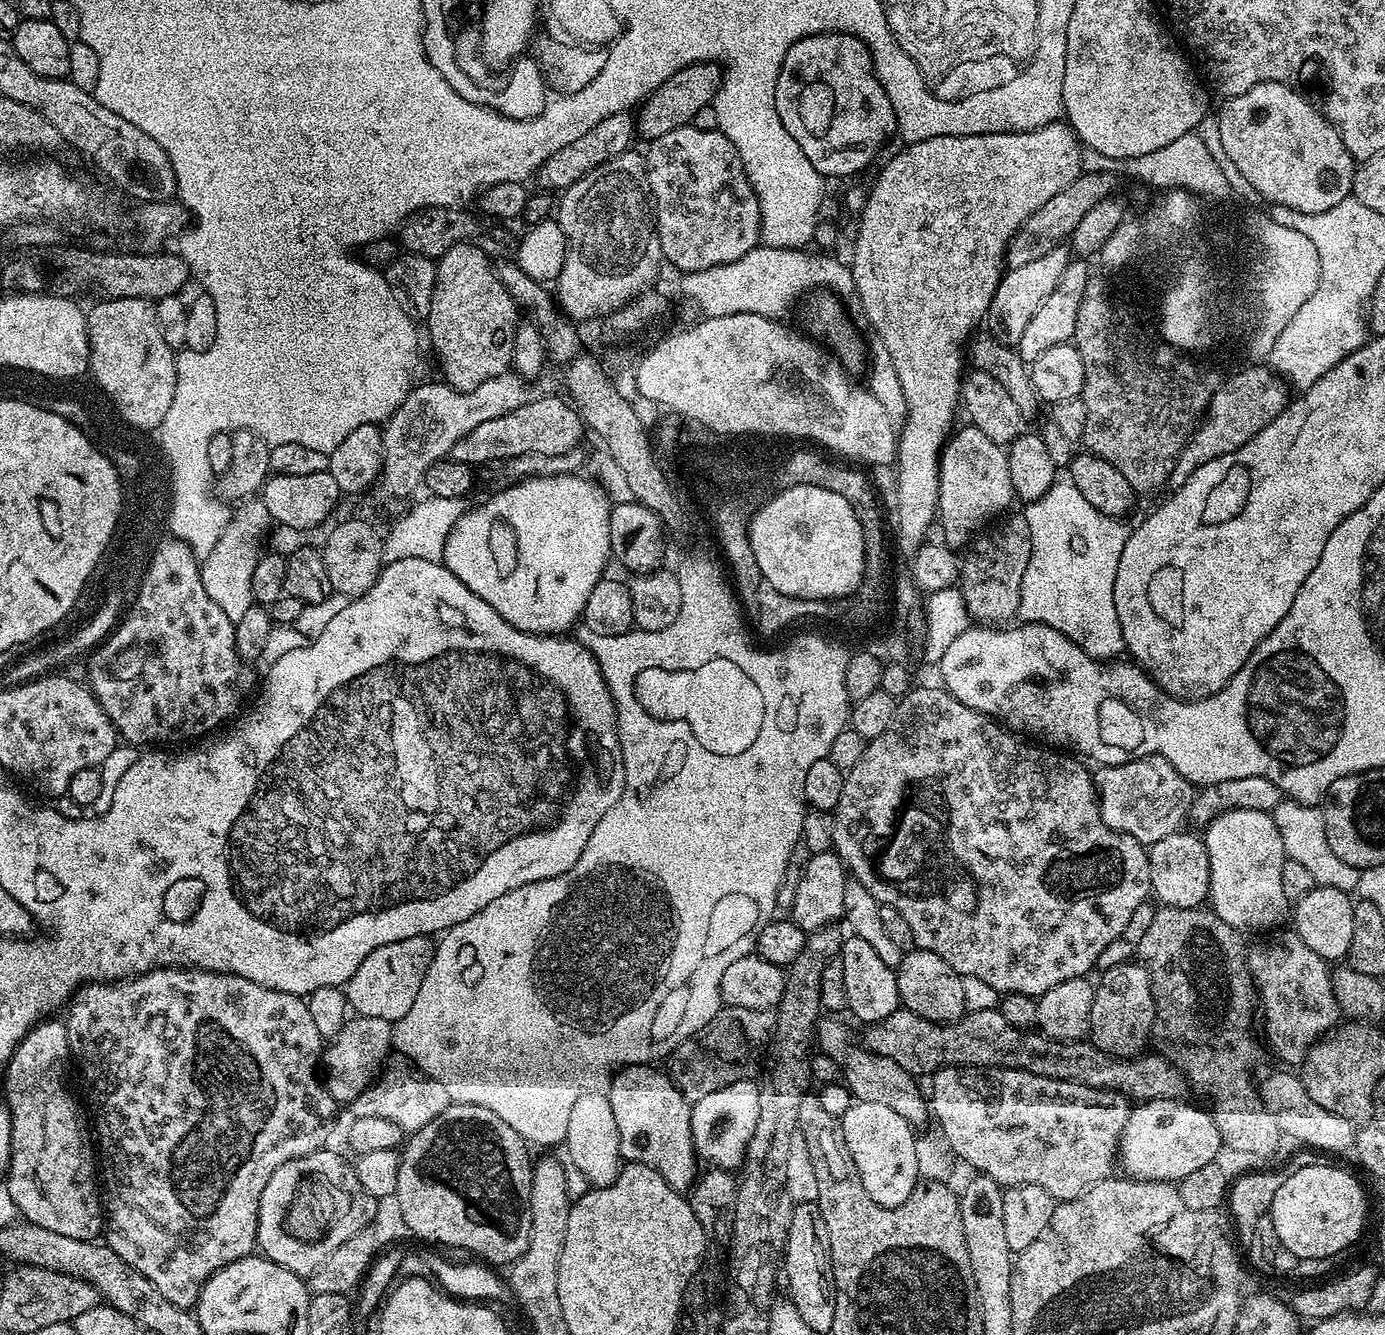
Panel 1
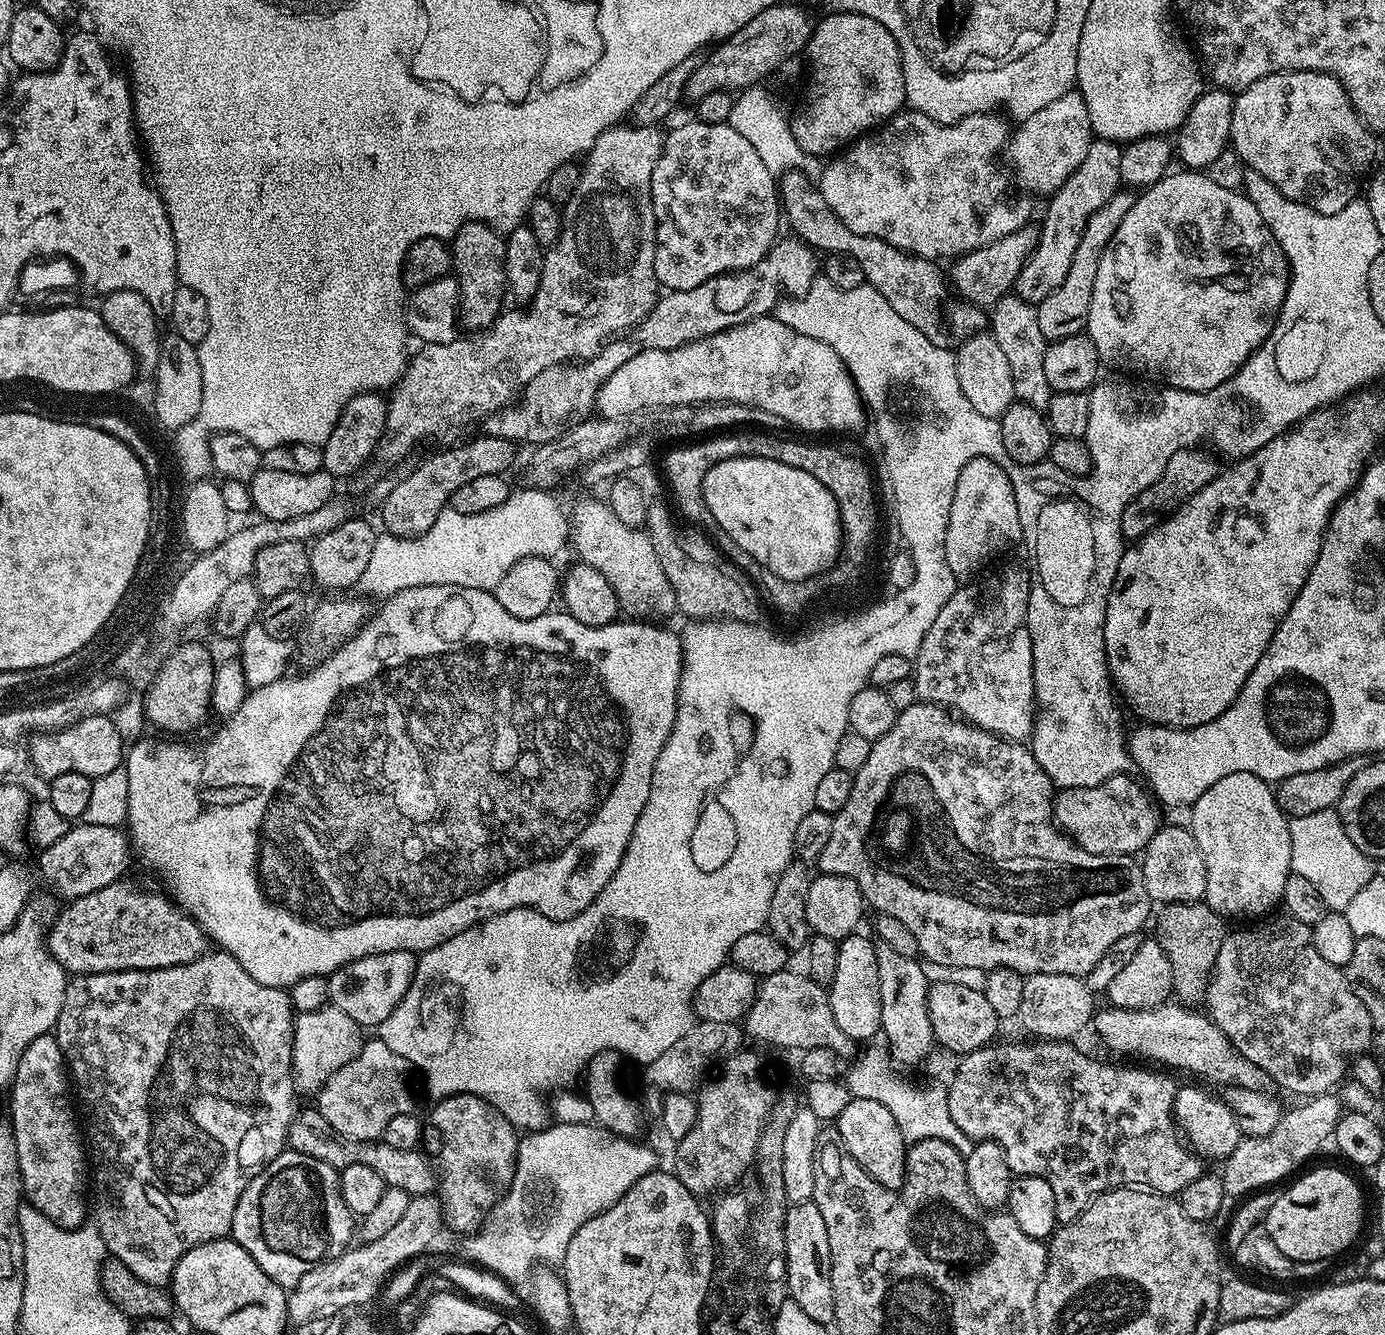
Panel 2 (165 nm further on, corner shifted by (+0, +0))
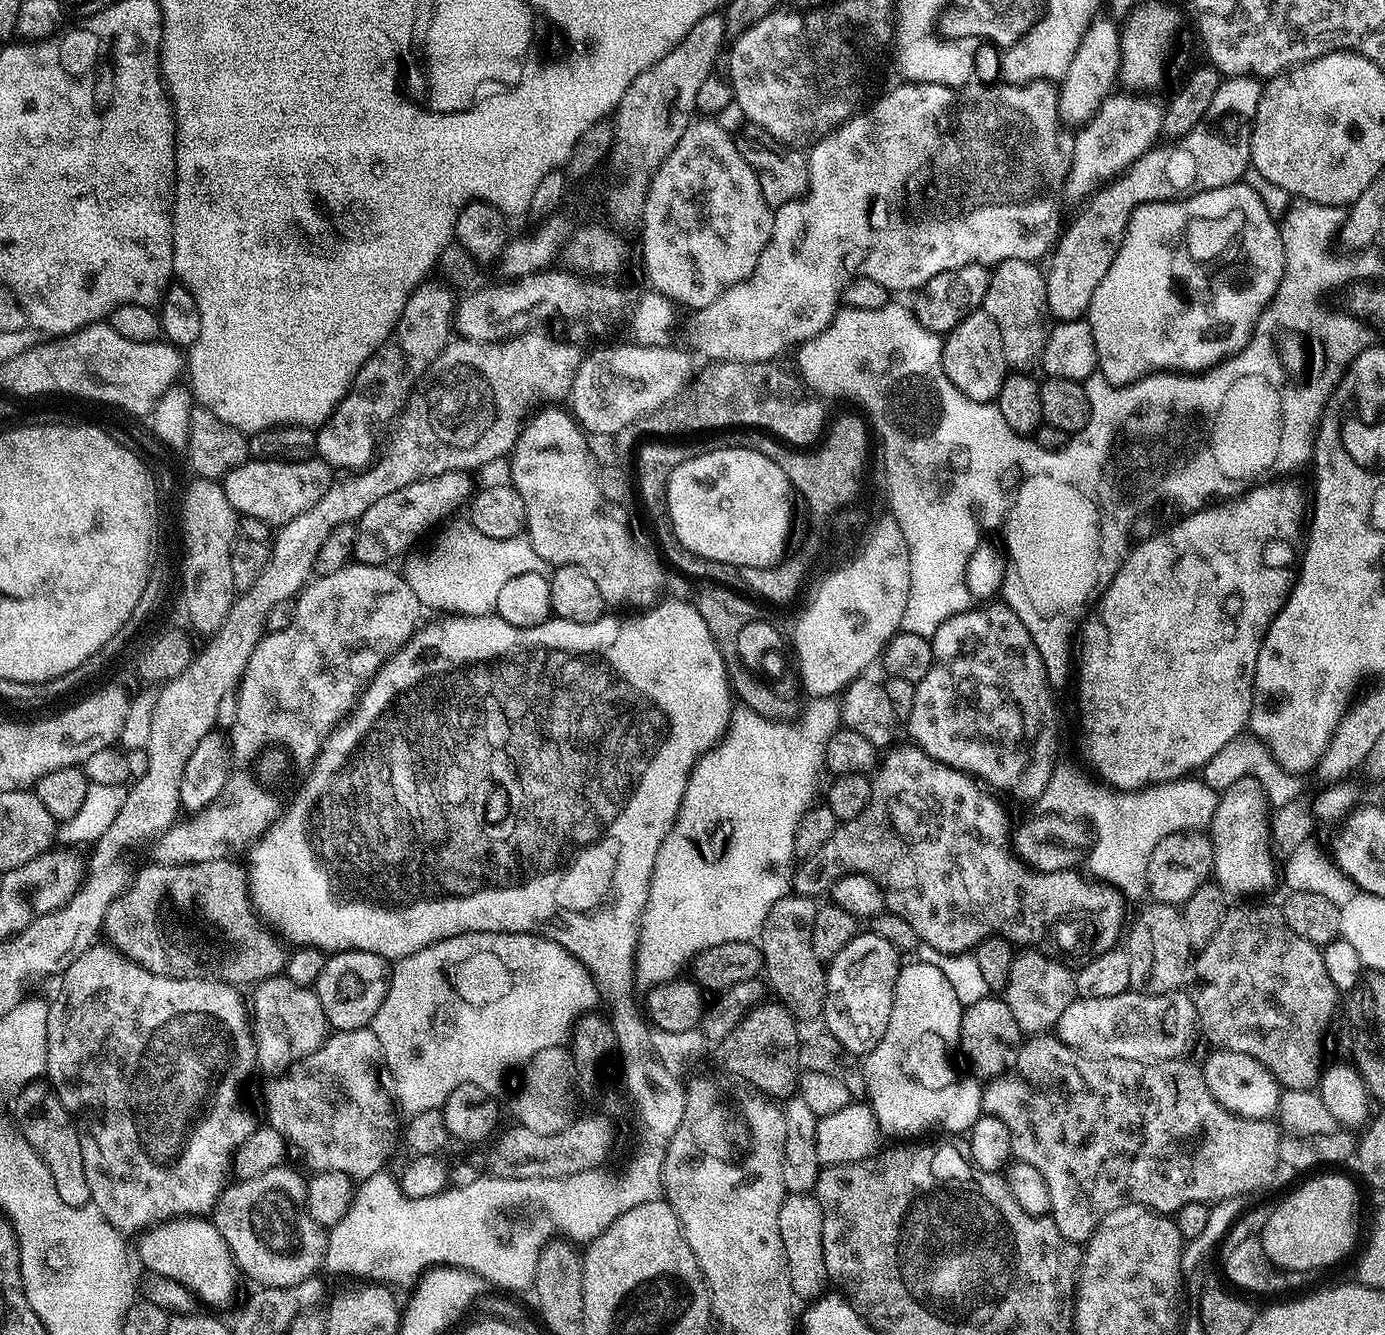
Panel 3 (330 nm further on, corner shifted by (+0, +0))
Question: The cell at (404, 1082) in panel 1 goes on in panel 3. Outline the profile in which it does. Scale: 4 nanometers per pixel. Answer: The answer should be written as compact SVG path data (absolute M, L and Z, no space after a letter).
M371 1027L355 1028L354 1030L346 1030L345 1032L339 1030L333 1031L325 1039L324 1045L318 1050L314 1050L306 1058L296 1061L287 1072L275 1077L271 1081L272 1085L268 1088L267 1123L271 1127L279 1129L287 1139L289 1136L290 1139L302 1146L312 1170L316 1172L341 1172L352 1177L353 1181L356 1182L364 1180L367 1176L373 1176L375 1172L381 1171L387 1165L384 1163L391 1158L392 1151L396 1148L396 1140L398 1144L398 1124L396 1128L397 1109L394 1107L394 1096L389 1089L388 1092L384 1089L384 1084L380 1081L380 1072L382 1076L382 1053L380 1051L380 1043L378 1042L378 1034L374 1034Z

